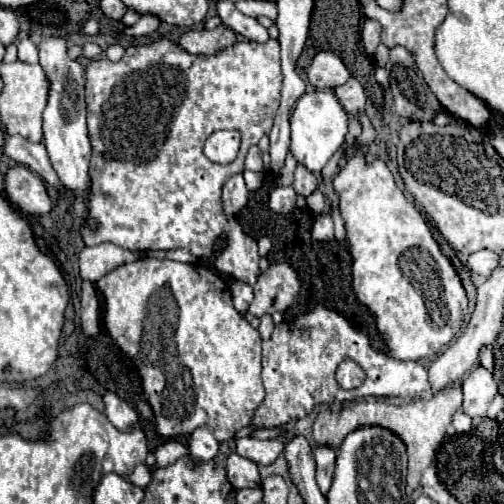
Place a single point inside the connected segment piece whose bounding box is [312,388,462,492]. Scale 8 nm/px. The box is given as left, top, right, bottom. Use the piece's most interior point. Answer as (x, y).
(421, 425)

